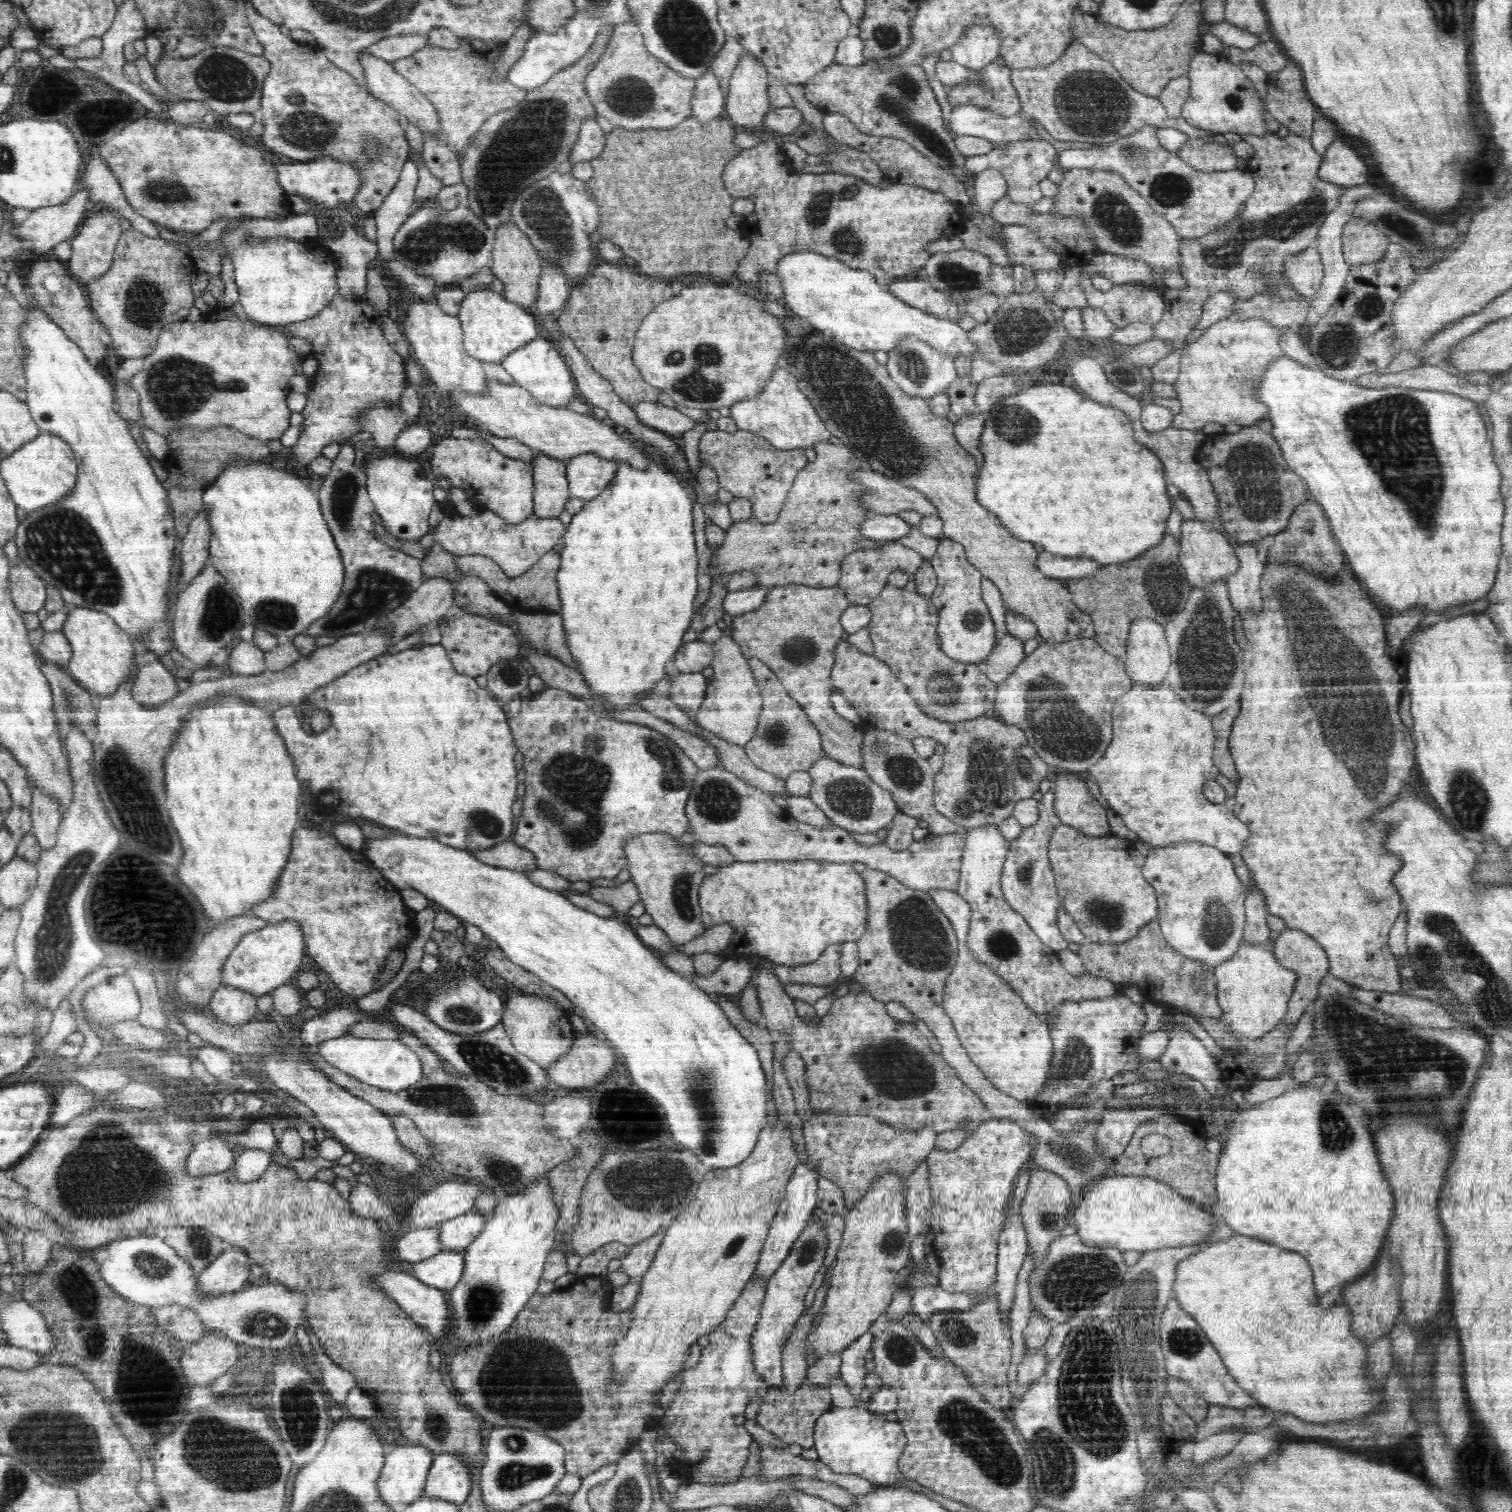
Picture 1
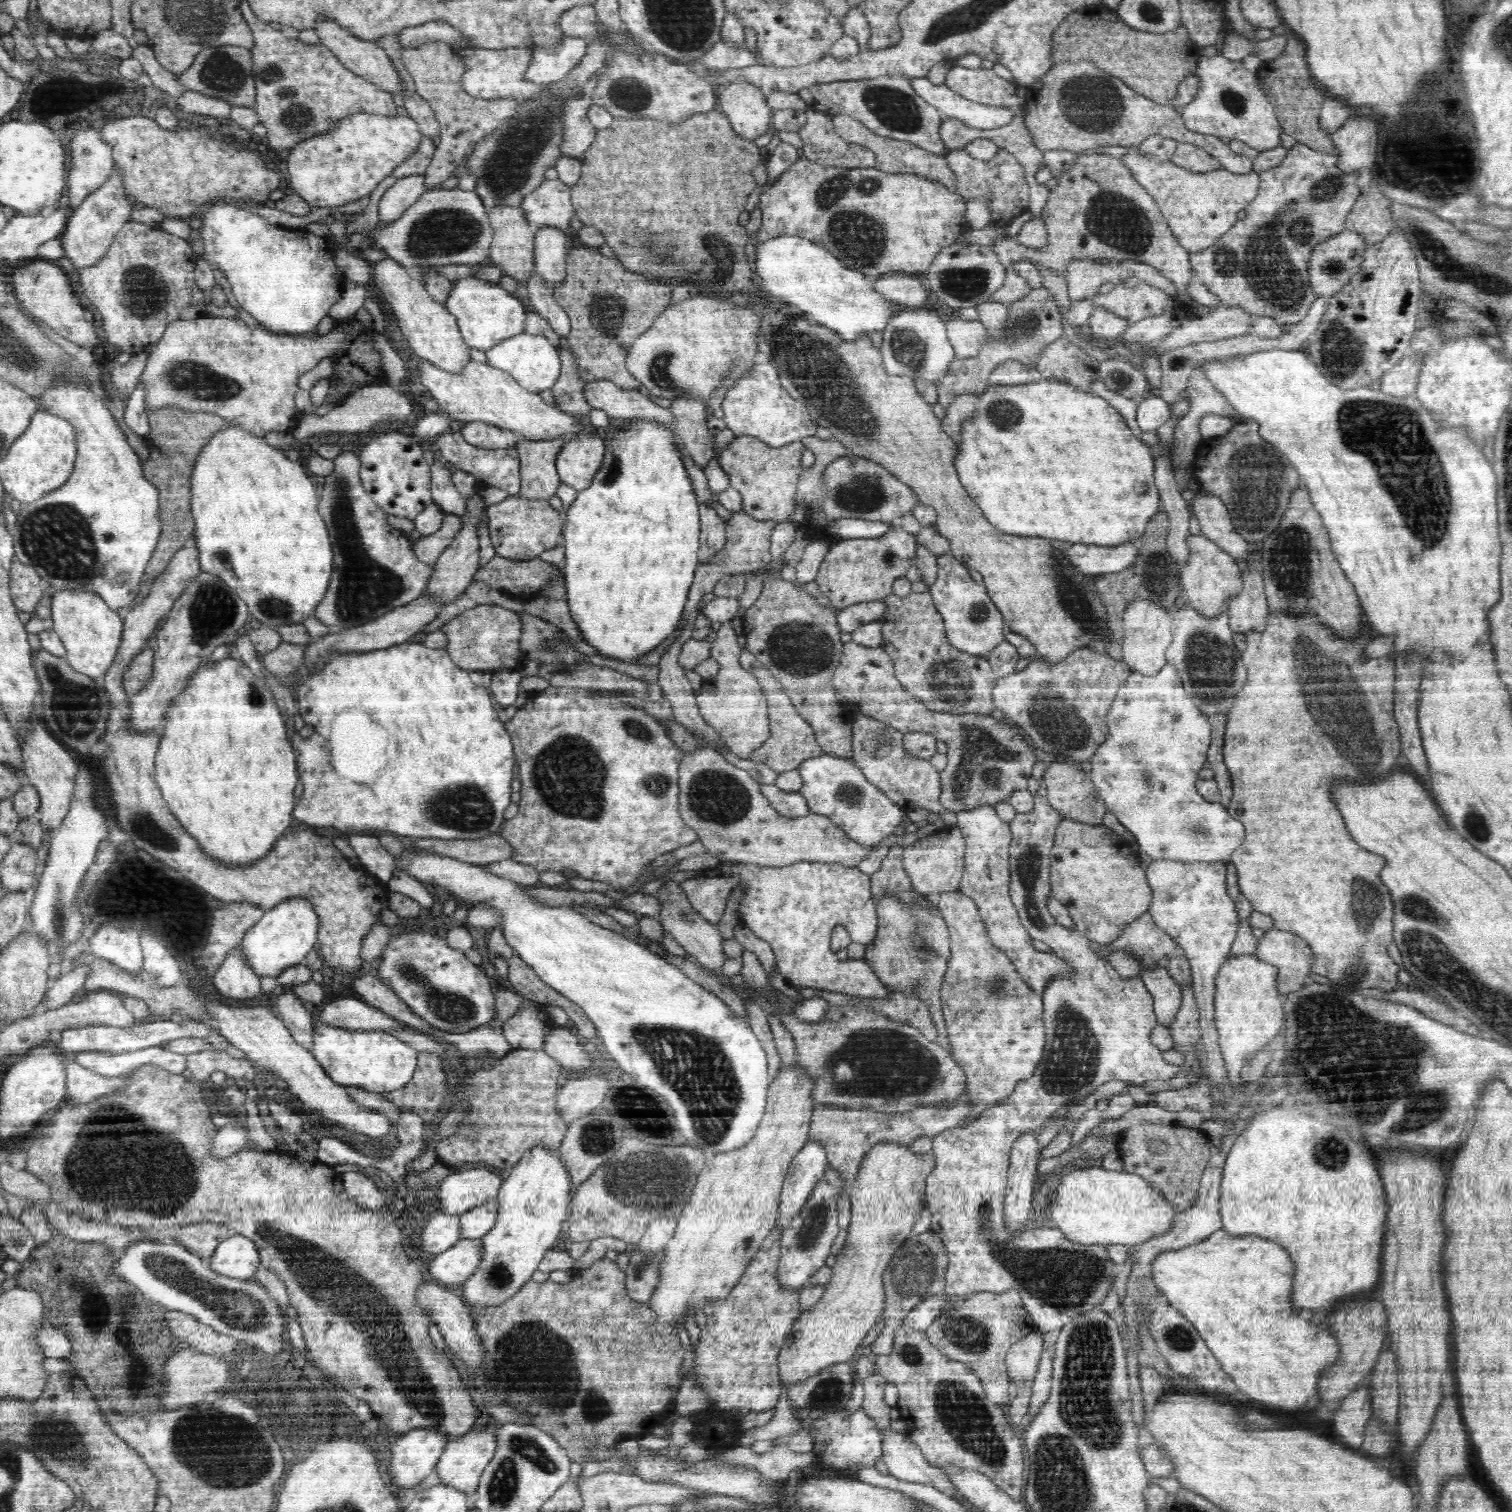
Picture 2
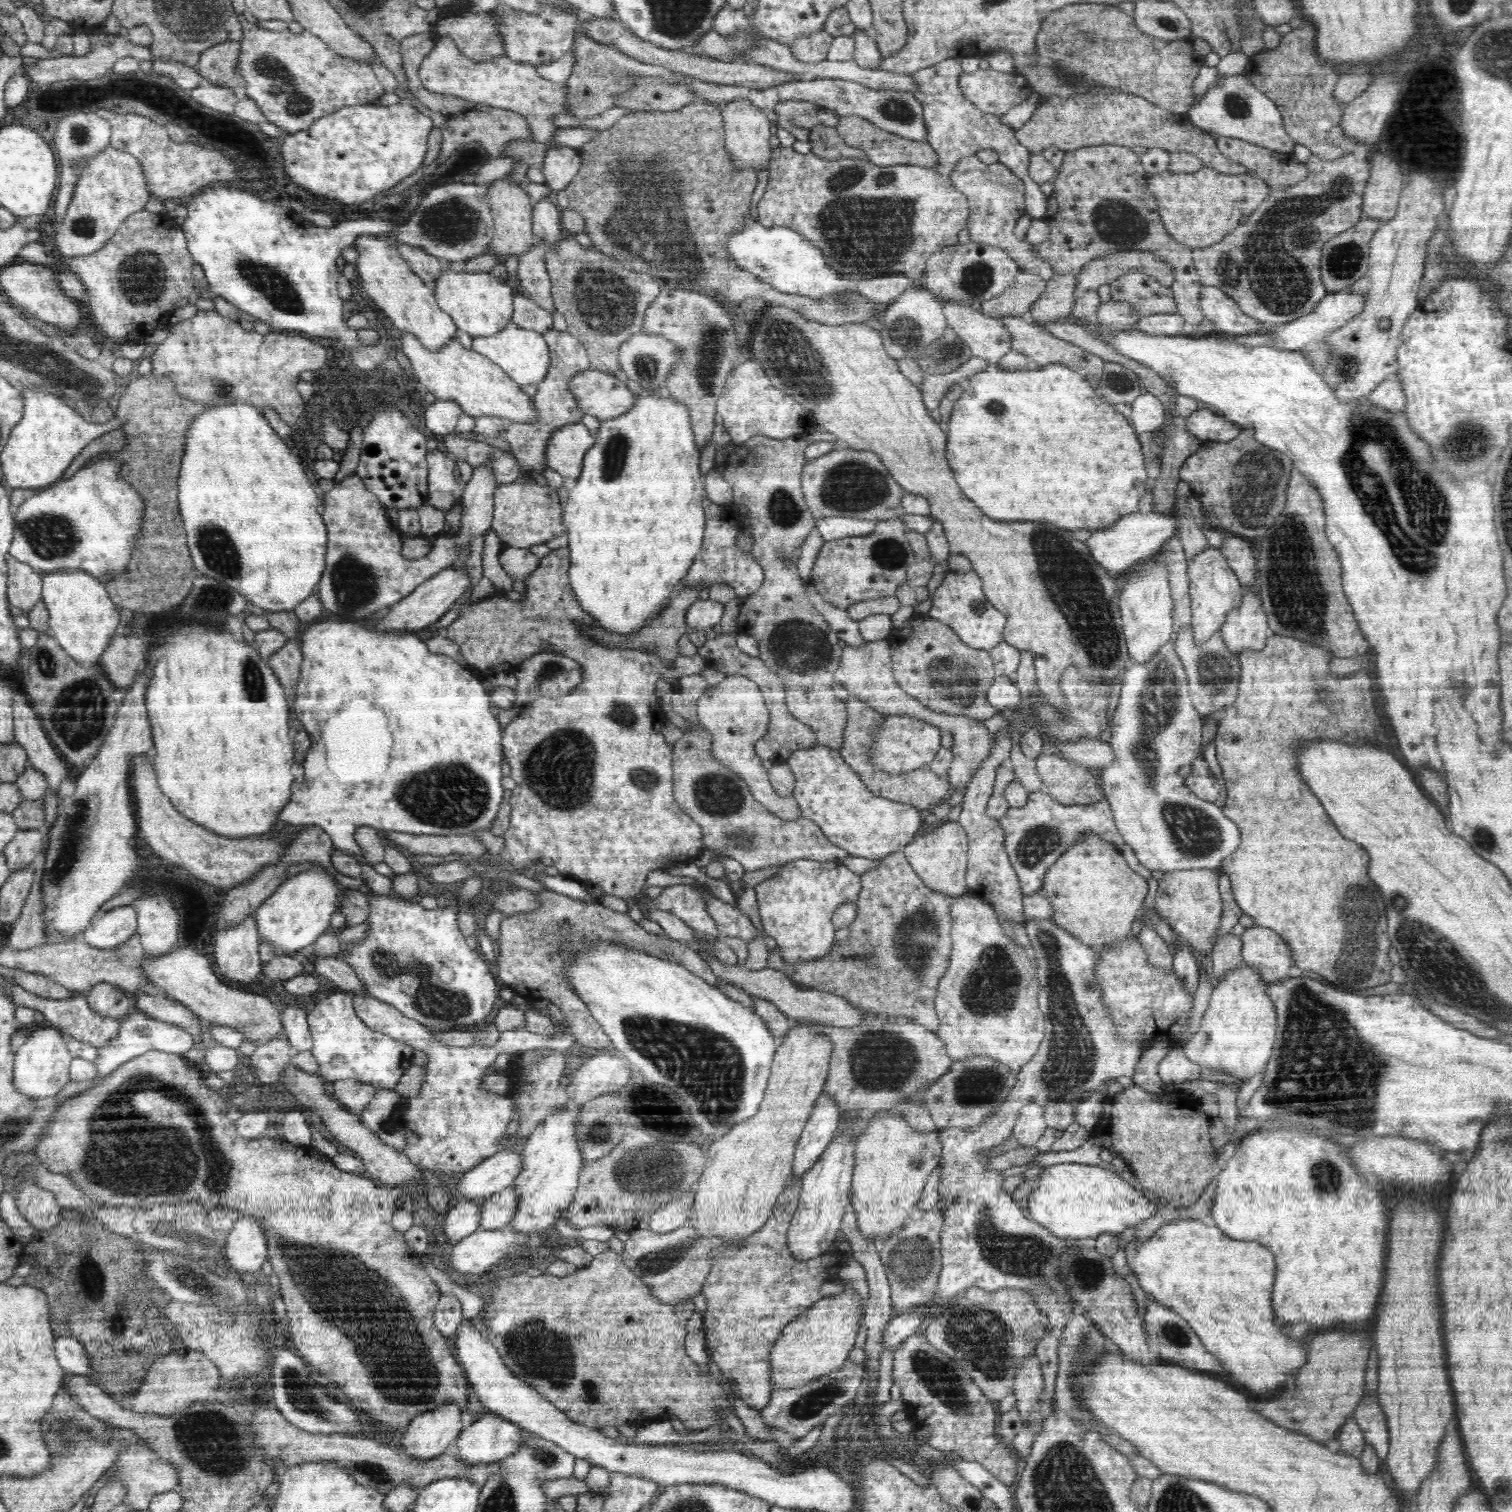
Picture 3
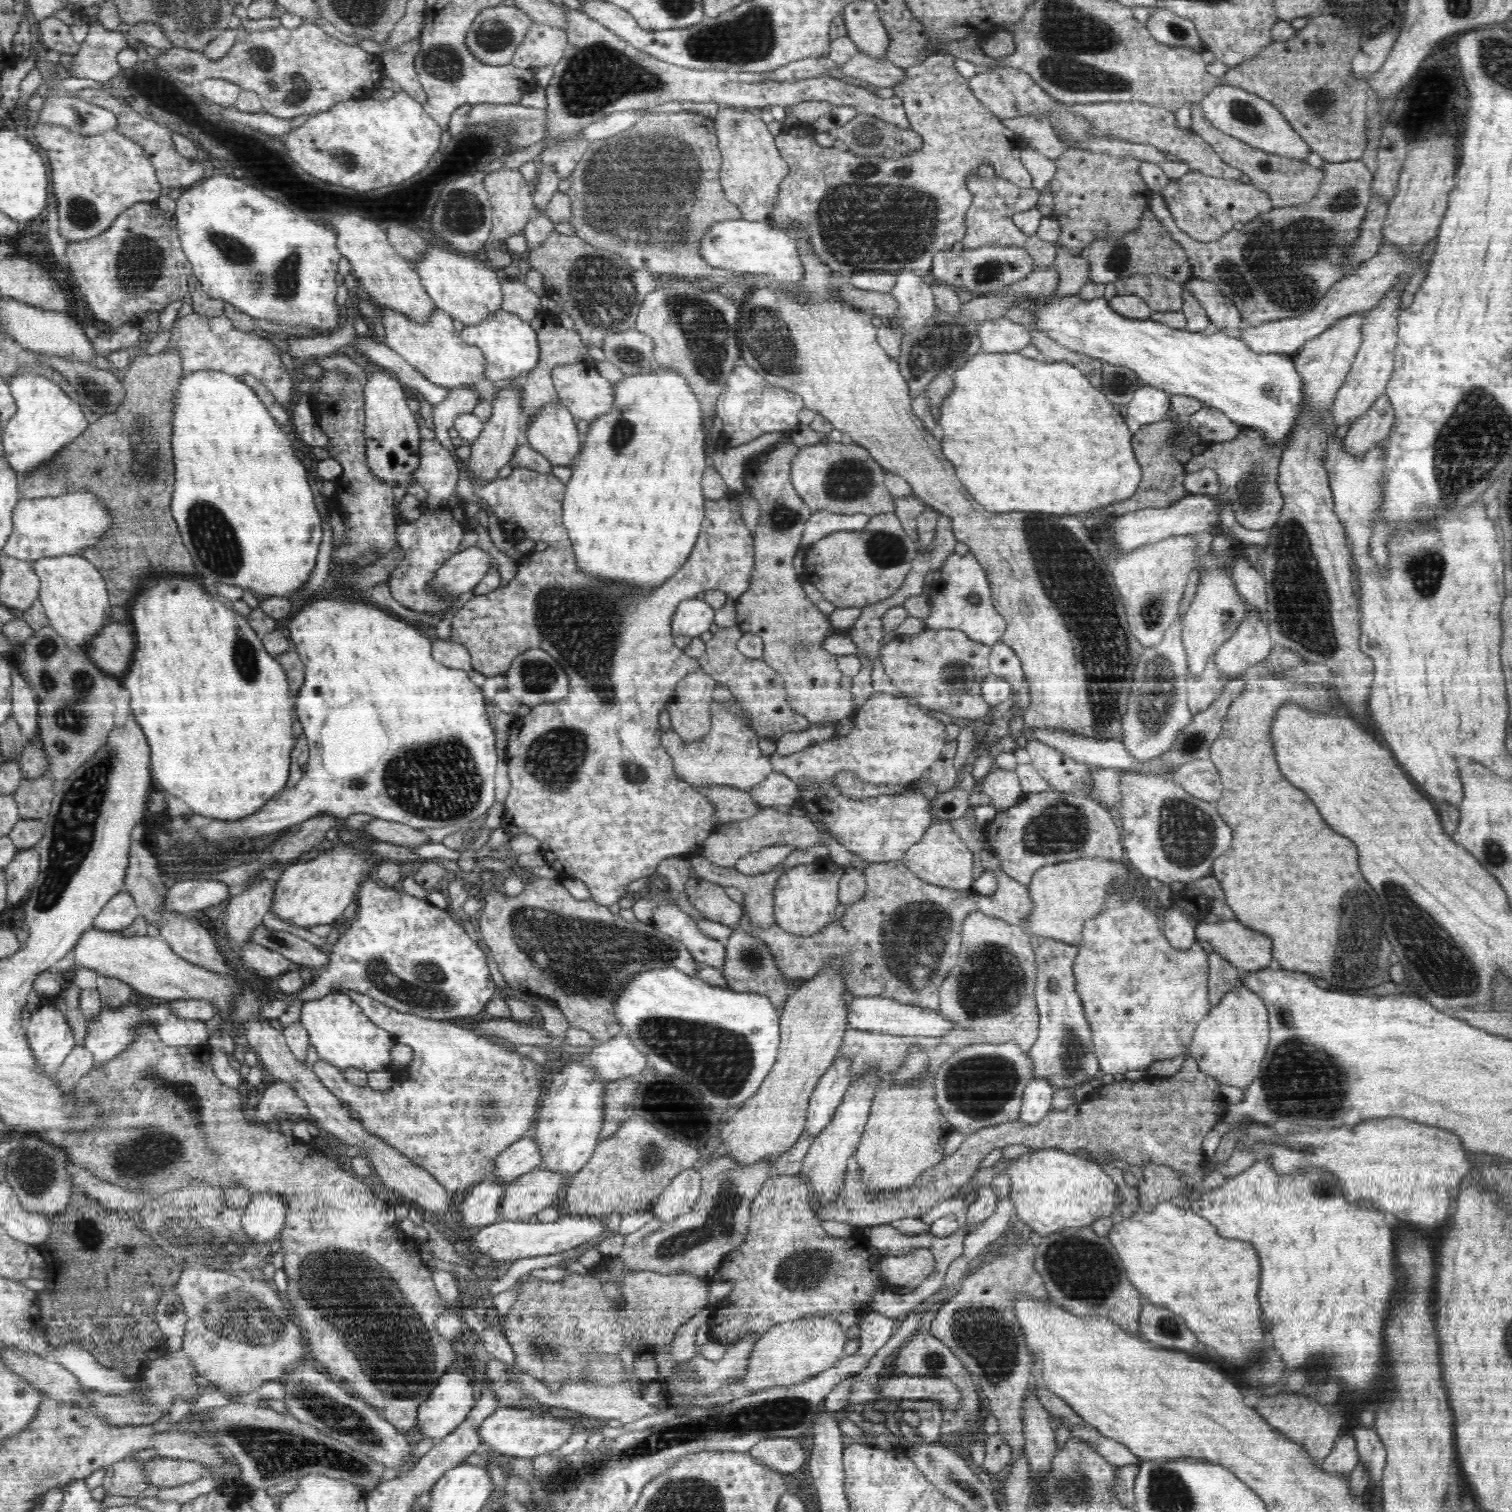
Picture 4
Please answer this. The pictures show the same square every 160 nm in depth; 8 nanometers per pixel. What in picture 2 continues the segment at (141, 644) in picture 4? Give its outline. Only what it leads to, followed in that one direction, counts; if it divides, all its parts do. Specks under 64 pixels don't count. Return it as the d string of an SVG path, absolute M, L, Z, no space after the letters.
M226 655L226 658L222 657L222 660L218 660L216 664L211 666L202 664L199 666L198 672L191 677L190 684L167 706L164 723L159 749L155 754L155 779L173 816L180 821L182 827L193 838L198 840L203 852L209 854L219 864L224 862L231 866L246 866L246 864L252 864L256 860L262 860L266 853L274 848L276 840L290 829L293 810L297 803L297 799L294 796L294 788L296 788L299 779L299 774L296 772L297 760L296 756L294 756L292 743L290 743L286 733L285 721L282 719L280 709L275 703L272 691L266 686L264 677L256 677L246 663L242 663L240 659L238 660L238 658L233 658L230 655Z

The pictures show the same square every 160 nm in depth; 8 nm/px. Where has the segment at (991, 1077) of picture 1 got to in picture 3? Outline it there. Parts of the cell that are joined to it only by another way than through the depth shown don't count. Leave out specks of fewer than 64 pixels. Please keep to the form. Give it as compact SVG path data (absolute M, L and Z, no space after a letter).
M970 894L954 898L950 904L952 948L949 968L939 981L935 1009L940 1019L937 1037L944 1042L953 1061L964 1062L976 1057L989 1058L1018 1074L1019 1070L1035 1056L1039 1044L1045 1039L1048 1028L1046 1018L1037 1001L1039 982L1037 970L1033 969L1030 947L1014 945L1001 932L1000 921L988 904Z

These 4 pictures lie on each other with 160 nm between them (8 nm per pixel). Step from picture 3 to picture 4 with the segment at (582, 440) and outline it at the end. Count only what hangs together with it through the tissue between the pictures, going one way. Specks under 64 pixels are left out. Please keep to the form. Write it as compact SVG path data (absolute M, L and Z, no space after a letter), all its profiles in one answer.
M550 404L542 411L541 416L535 419L528 429L523 428L523 435L525 435L527 443L537 453L543 454L552 465L572 466L582 446L576 427L576 419L562 404Z

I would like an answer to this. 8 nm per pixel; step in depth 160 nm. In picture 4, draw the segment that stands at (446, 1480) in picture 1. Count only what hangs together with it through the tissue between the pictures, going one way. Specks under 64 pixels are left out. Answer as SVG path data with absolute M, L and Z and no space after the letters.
M501 1409L488 1415L477 1429L477 1438L482 1442L482 1450L488 1452L498 1452L501 1456L509 1457L538 1457L539 1455L549 1454L550 1451L560 1448L572 1436L571 1426L575 1423L573 1419L564 1419L562 1424L548 1420L548 1417L540 1417L533 1412L525 1412L524 1409Z

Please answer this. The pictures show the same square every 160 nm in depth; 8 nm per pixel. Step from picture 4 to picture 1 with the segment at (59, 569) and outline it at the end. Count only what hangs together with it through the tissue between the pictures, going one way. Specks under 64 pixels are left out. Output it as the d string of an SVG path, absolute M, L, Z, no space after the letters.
M69 605L69 613L61 633L71 642L72 656L66 672L74 677L85 689L112 696L120 684L128 679L128 674L136 666L136 647L124 632L106 613Z

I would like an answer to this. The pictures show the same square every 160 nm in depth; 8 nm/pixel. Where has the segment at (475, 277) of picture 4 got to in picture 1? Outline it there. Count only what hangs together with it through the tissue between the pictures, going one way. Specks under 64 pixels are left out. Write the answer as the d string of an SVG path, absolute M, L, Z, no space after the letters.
M489 288L468 293L460 303L457 317L461 322L466 353L480 362L503 364L503 360L508 355L515 353L520 347L528 345L540 336L539 319L524 308L520 308L520 305L506 300L502 294L491 291Z

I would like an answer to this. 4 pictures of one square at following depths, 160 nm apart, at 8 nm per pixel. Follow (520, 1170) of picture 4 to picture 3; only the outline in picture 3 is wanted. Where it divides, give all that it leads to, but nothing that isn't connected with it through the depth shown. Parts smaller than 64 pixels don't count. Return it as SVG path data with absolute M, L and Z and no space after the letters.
M497 1152L480 1162L476 1168L465 1172L459 1179L457 1192L464 1199L482 1202L502 1189L512 1187L520 1166L520 1152Z

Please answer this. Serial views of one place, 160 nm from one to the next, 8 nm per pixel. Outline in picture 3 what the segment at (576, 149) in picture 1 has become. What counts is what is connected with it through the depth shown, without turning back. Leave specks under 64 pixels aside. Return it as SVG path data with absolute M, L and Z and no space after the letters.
M436 24L433 31L437 35L437 43L418 72L420 80L424 82L428 91L452 94L494 108L516 111L529 122L533 139L549 148L562 148L562 145L554 139L558 132L556 126L552 126L550 118L554 114L564 112L564 102L568 101L570 104L568 82L550 82L536 72L534 65L527 62L514 62L506 54L496 55L484 62L474 61L458 50L450 35L437 34L435 26Z

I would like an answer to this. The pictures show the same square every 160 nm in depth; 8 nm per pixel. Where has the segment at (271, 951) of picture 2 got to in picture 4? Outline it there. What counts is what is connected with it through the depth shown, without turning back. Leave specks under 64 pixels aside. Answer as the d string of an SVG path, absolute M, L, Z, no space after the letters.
M350 844L330 848L318 858L313 856L305 862L290 866L278 876L273 887L270 910L274 910L280 919L306 929L316 924L332 925L356 900L357 884L361 881L362 871L367 865L366 858L370 855L370 852Z

